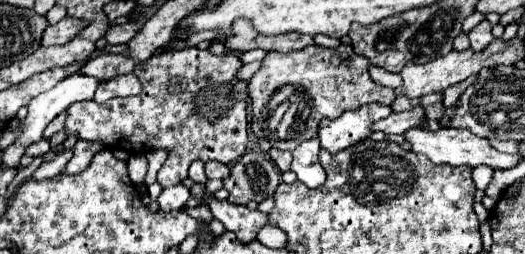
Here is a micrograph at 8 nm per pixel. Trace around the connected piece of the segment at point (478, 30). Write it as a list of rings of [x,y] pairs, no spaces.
[[[481,21],[475,29],[469,31],[469,39],[471,39],[471,49],[473,51],[483,51],[495,39],[491,29],[493,29],[493,25],[489,21]]]

